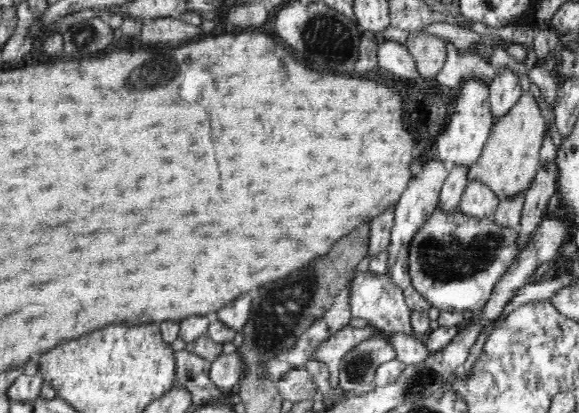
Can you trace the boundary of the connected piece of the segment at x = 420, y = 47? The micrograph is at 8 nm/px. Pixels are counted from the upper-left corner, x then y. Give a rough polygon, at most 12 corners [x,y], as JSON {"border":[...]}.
{"border":[[417,32],[406,41],[419,75],[435,78],[445,63],[442,37]]}

